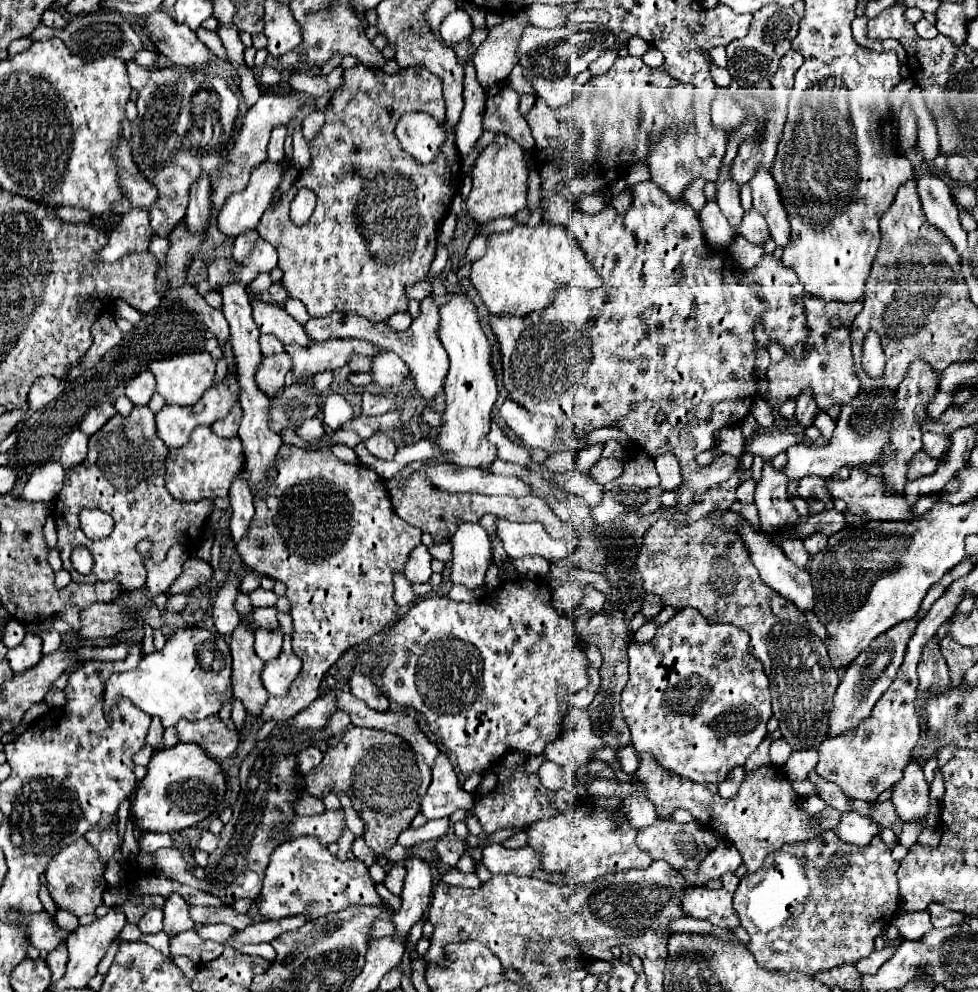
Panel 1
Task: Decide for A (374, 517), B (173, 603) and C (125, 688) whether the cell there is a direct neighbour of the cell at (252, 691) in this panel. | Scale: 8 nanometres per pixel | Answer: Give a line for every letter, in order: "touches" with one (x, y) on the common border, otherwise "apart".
A: touches (264, 705)
B: apart
C: touches (231, 668)

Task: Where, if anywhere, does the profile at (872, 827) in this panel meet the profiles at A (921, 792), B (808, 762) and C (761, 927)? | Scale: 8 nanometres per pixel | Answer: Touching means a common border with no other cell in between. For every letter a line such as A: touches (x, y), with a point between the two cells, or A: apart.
A: apart
B: apart
C: touches (854, 843)

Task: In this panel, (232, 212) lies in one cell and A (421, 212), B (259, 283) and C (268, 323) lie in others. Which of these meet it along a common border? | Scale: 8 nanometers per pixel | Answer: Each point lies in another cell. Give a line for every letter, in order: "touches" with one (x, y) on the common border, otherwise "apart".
A: touches (261, 217)
B: apart
C: apart

